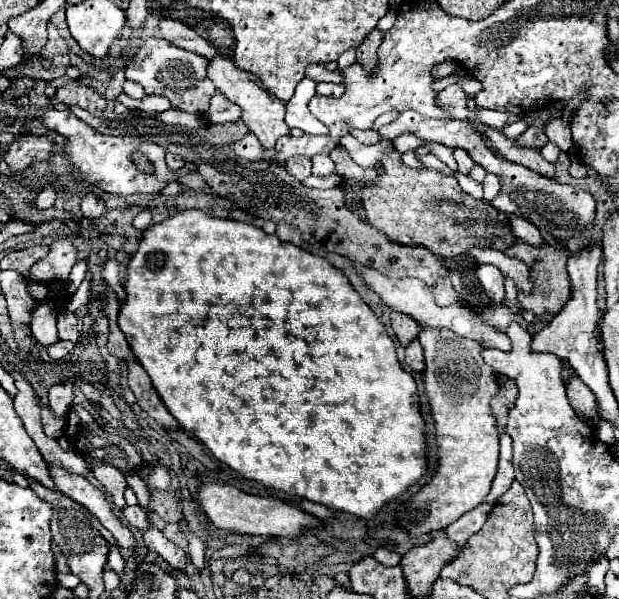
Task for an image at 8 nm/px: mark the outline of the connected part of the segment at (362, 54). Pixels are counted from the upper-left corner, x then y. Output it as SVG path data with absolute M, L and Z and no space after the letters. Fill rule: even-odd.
M372 32L372 34L362 42L362 46L358 48L356 58L358 58L358 62L360 62L362 66L366 66L366 70L374 70L374 62L378 60L378 58L376 58L376 50L378 50L380 42L382 42L382 32Z

